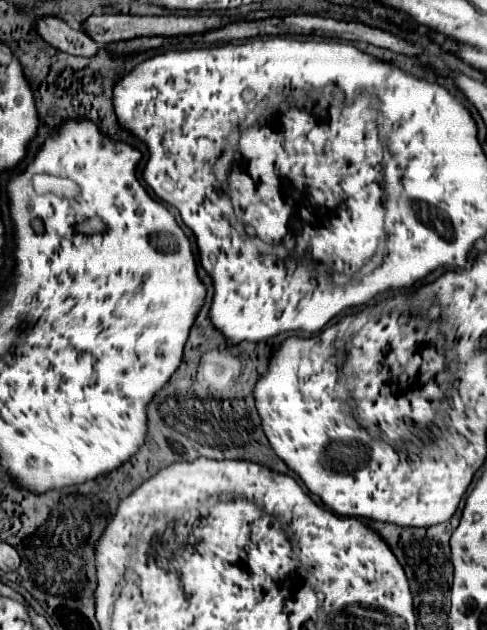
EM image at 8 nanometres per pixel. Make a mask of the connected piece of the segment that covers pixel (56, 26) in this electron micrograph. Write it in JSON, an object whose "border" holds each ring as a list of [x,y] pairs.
{"border":[[[43,16],[43,18],[35,20],[33,28],[39,38],[43,38],[53,48],[59,48],[61,52],[69,52],[69,54],[77,54],[77,56],[93,56],[99,50],[97,42],[93,42],[81,30],[69,28],[67,22],[59,20],[55,16]]]}

